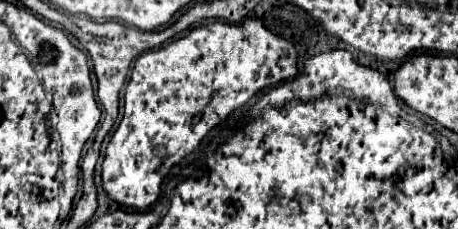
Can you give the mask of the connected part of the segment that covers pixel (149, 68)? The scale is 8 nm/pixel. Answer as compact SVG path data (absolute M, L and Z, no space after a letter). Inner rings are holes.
M245 18L238 24L227 24L227 22L211 22L205 24L205 26L199 26L199 28L193 28L189 34L183 36L183 40L173 40L169 42L167 46L159 48L159 50L151 50L151 52L145 52L133 66L133 72L131 72L131 80L127 84L127 90L125 90L125 114L123 114L123 120L119 124L119 128L115 130L115 134L111 136L111 142L107 146L107 152L105 152L105 160L103 160L103 188L105 192L115 200L119 202L121 206L127 206L127 208L133 208L133 210L147 210L161 194L161 182L163 178L169 174L169 168L175 166L181 158L185 158L187 154L191 154L199 144L201 140L207 136L207 132L211 128L215 128L217 124L225 122L227 116L235 110L235 108L241 108L245 106L261 88L265 86L275 86L275 84L281 84L289 78L293 78L297 74L297 62L295 62L297 54L295 54L295 48L289 40L281 38L279 34L273 34L269 28L263 26L261 20L257 18Z

